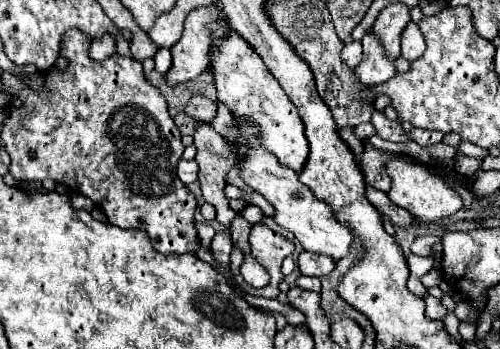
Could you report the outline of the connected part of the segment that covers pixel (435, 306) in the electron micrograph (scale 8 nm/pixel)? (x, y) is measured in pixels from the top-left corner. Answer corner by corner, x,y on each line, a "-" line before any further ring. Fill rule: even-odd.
429,292
425,294
425,304
427,304
427,316
429,316
431,320
441,320
441,318
447,314
445,306
441,304
441,300
433,298

